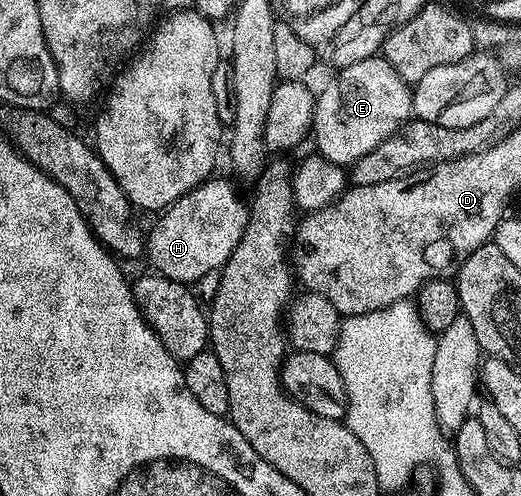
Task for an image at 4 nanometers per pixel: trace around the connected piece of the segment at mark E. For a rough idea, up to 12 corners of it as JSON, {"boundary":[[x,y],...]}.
{"boundary":[[381,54],[314,101],[317,155],[352,166],[412,116]]}

